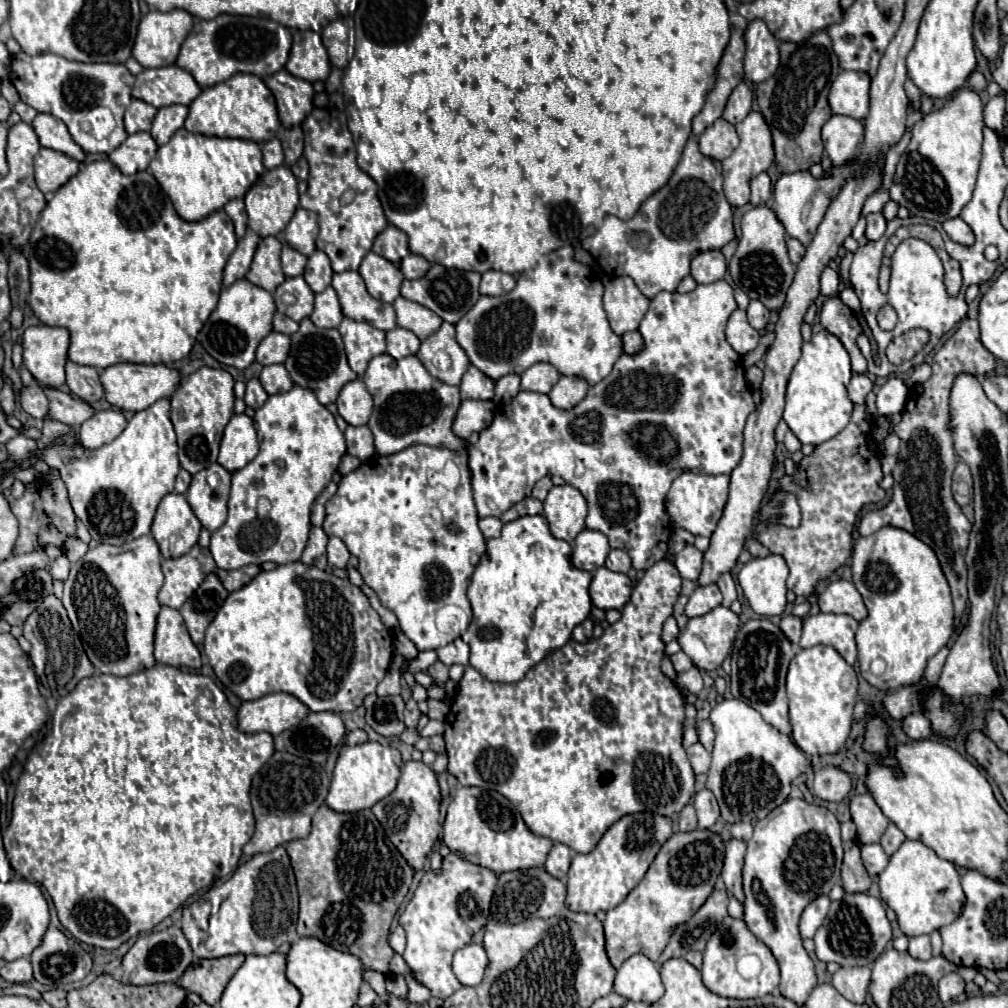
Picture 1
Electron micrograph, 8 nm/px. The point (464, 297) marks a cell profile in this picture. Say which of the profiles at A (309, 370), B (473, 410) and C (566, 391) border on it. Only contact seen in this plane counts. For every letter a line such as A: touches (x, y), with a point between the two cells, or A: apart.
A: apart
B: apart
C: apart

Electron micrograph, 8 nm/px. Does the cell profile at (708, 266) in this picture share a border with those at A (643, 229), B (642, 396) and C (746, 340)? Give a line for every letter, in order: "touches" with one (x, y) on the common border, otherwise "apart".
A: touches (698, 253)
B: touches (711, 282)
C: apart

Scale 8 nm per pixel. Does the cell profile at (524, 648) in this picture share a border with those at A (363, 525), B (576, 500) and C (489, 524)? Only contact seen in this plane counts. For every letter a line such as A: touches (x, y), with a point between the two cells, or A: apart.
A: touches (467, 588)
B: touches (553, 534)
C: touches (497, 536)

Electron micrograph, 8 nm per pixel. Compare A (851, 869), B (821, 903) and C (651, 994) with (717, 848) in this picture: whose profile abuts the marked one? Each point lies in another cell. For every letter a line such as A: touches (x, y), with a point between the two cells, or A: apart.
A: apart
B: apart
C: touches (638, 953)

